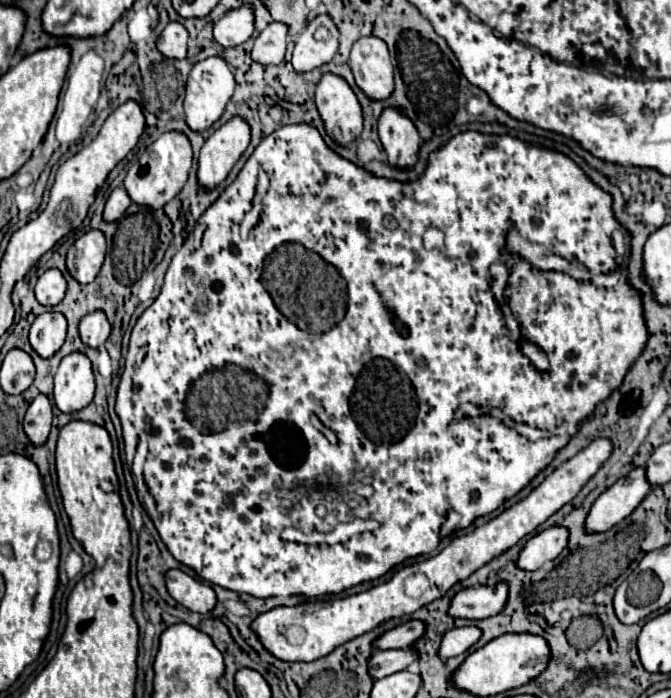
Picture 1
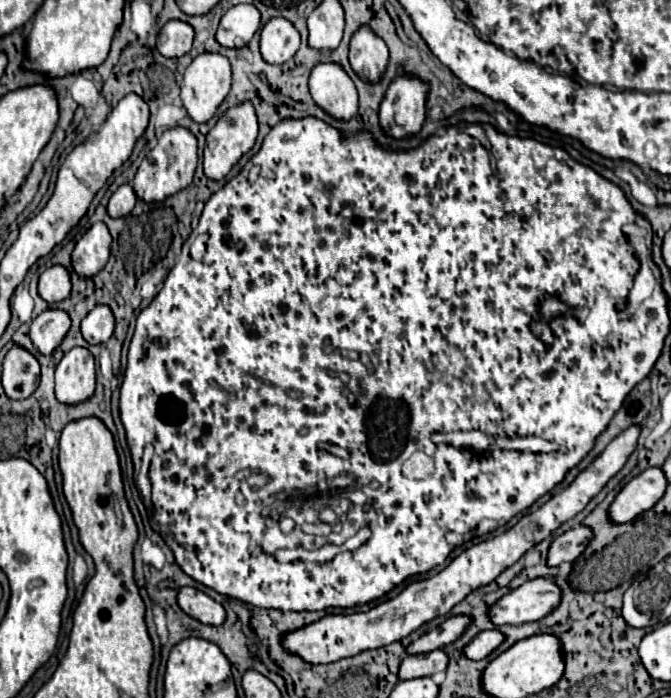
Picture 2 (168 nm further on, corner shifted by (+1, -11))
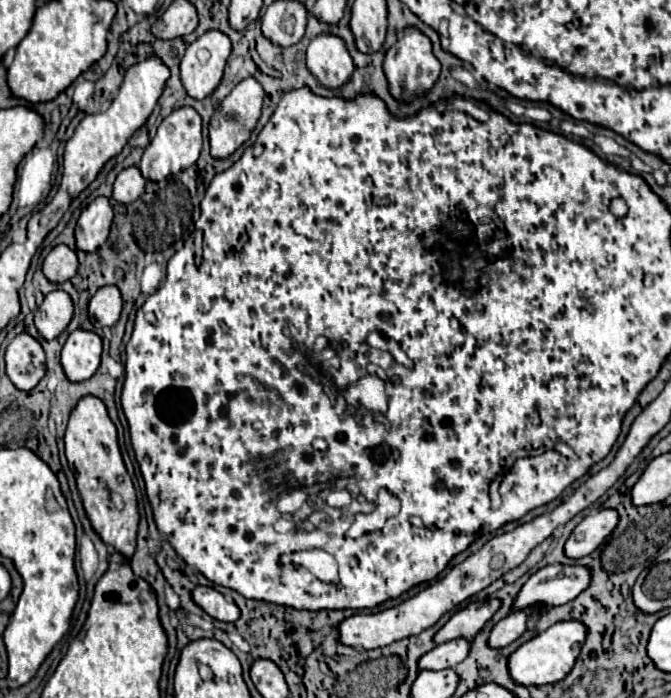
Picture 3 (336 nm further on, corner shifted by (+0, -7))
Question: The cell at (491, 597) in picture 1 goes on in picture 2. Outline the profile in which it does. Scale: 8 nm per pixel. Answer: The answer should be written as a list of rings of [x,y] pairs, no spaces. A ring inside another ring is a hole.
[[[554,578],[528,580],[492,606],[492,622],[496,626],[536,622],[554,612],[560,598],[562,594]]]

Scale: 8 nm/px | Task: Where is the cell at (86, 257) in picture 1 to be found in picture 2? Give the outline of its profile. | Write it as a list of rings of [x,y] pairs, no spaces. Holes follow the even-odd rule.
[[[104,222],[92,224],[84,232],[84,236],[76,242],[72,252],[72,266],[76,274],[80,274],[82,278],[88,278],[100,272],[108,262],[110,244],[112,244],[112,236],[106,224]]]

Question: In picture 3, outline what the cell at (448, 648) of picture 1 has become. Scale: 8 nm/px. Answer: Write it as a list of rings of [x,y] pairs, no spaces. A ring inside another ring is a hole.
[[[529,608],[527,612],[513,612],[513,614],[505,616],[503,620],[499,620],[489,634],[489,640],[487,640],[489,648],[503,648],[503,646],[511,644],[513,640],[517,640],[525,632],[527,616],[533,612],[541,614],[541,610],[537,610],[537,608]]]

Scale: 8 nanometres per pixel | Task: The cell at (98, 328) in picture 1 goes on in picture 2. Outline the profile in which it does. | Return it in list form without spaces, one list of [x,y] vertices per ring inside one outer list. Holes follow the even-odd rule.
[[[106,304],[94,306],[82,320],[82,334],[88,344],[104,344],[114,334],[114,314]]]

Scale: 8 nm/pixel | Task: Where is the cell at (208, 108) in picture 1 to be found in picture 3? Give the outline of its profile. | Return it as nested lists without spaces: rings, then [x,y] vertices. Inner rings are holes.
[[[219,30],[205,32],[187,48],[181,60],[181,82],[191,98],[203,100],[217,90],[229,54],[231,40]]]

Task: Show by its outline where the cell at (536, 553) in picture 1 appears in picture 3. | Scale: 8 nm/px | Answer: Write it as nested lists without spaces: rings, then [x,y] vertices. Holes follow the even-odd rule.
[[[599,508],[591,514],[587,514],[581,524],[575,526],[571,536],[565,542],[565,556],[579,560],[587,554],[591,554],[615,528],[617,516],[611,510]]]

